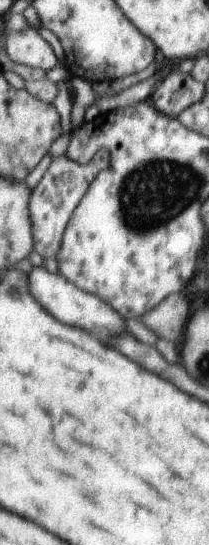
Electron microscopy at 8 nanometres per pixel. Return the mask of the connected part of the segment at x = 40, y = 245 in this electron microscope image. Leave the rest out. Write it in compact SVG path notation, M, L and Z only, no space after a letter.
M101 152L90 164L81 165L77 161L71 161L67 154L58 156L51 163L51 169L47 171L41 185L33 188L31 197L31 217L34 221L35 249L44 258L57 258L63 247L63 237L69 227L69 223L87 192L91 190L92 181L110 165L108 152Z

